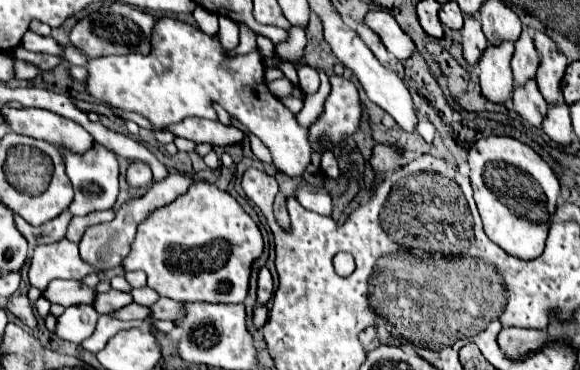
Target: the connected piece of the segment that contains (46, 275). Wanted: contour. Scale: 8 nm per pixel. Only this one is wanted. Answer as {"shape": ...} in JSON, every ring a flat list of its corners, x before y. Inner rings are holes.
{"shape":[[63,239,51,245,39,245,33,251,29,281,39,291,45,291,53,279,77,279,81,281,89,273,101,273,87,261,83,263,77,243]]}

